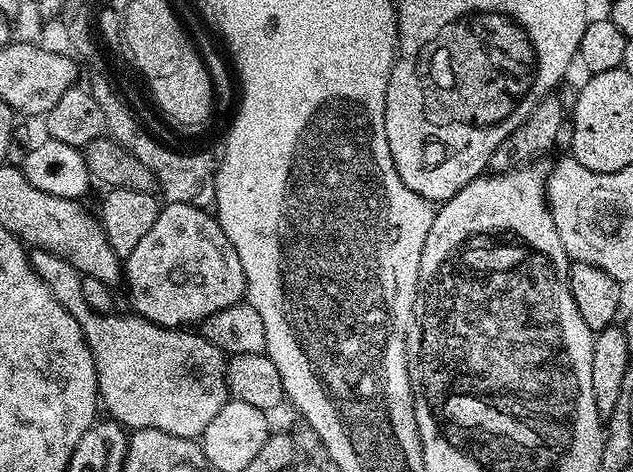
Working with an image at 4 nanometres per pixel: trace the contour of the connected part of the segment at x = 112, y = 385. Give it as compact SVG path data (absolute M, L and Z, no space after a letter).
M31 248L32 270L49 286L53 298L73 314L95 359L99 399L106 415L124 429L152 428L194 440L202 437L217 410L229 399L228 357L198 331L162 328L143 316L94 312L81 291L83 273L65 258Z

